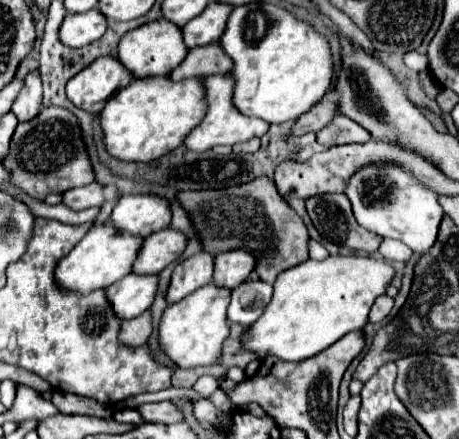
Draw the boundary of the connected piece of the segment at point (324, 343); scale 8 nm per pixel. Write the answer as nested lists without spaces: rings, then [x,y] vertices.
[[[328,256],[326,260],[306,260],[284,270],[274,282],[274,296],[264,314],[244,330],[242,348],[260,360],[276,356],[284,362],[312,358],[352,330],[362,330],[374,298],[386,292],[394,268],[384,260],[362,256]]]

